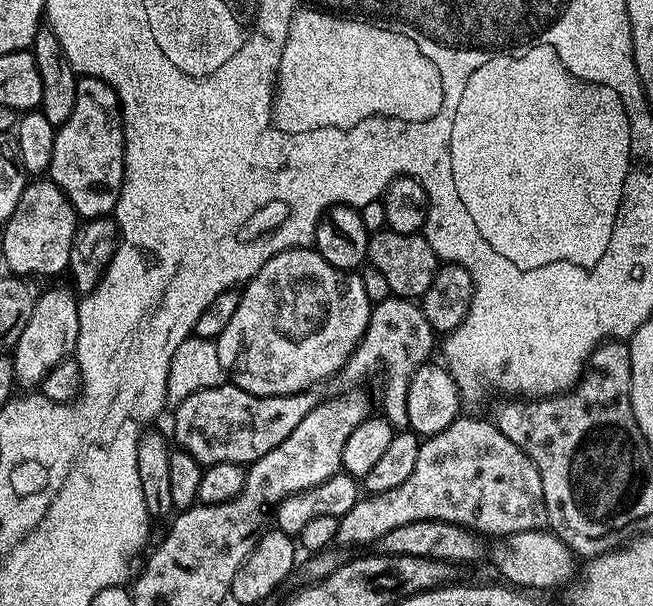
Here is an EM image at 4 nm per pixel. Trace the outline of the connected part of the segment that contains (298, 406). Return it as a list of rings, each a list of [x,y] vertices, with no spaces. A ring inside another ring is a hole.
[[[225,382],[216,388],[207,388],[198,394],[190,394],[186,402],[182,402],[174,410],[176,416],[176,440],[185,451],[191,453],[201,466],[209,464],[239,464],[250,466],[260,460],[270,450],[274,450],[292,433],[294,426],[314,410],[318,403],[315,391],[305,390],[292,396],[255,396],[242,390],[235,382]]]

